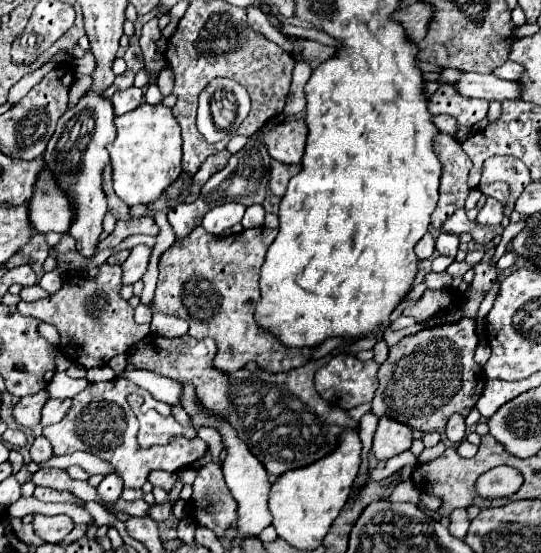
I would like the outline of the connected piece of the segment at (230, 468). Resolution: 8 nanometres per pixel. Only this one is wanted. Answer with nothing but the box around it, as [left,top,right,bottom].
[193,413,271,535]

